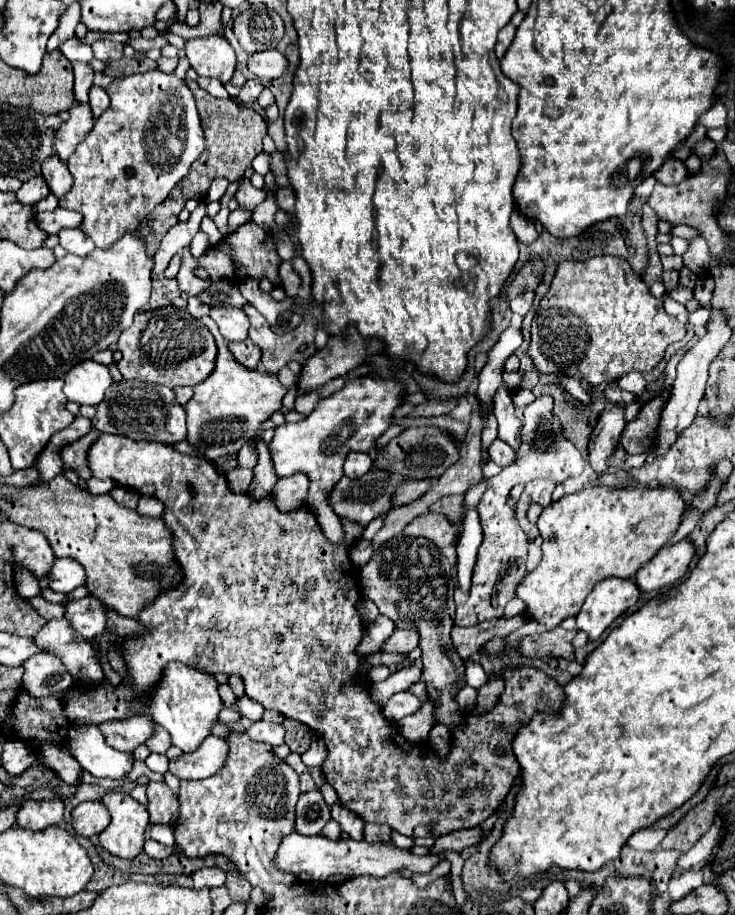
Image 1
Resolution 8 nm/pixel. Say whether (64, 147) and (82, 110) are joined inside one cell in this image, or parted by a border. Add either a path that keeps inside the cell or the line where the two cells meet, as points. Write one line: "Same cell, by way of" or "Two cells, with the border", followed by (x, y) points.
Same cell, by way of (69, 139)

